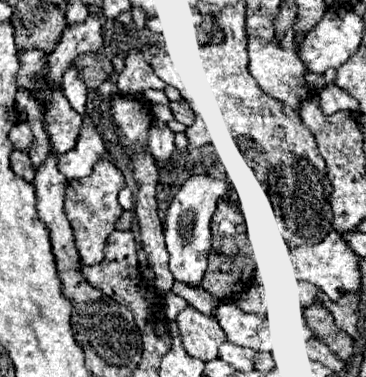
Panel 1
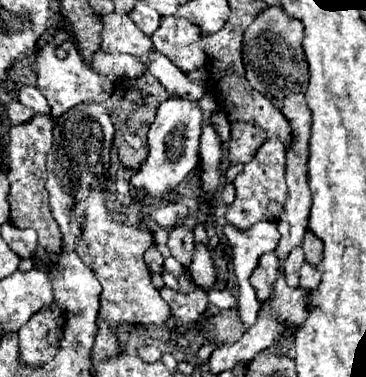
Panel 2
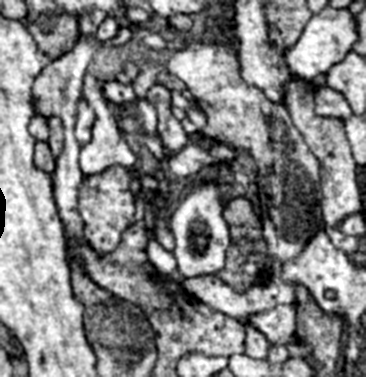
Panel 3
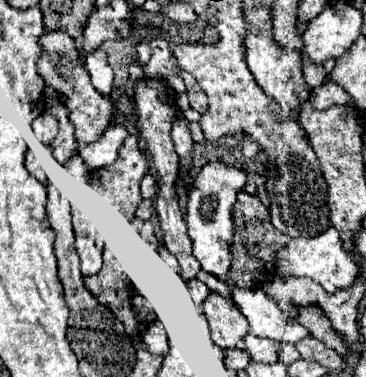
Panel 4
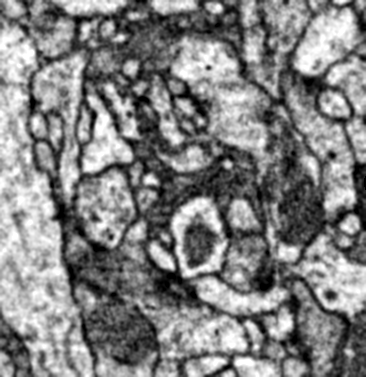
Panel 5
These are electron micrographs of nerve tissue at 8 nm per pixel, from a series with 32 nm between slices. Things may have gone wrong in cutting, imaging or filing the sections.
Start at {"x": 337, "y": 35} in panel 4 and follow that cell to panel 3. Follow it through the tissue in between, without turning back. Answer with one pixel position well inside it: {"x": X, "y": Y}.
{"x": 330, "y": 35}

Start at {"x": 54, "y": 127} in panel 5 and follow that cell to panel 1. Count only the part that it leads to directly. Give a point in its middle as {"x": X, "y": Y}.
{"x": 39, "y": 148}

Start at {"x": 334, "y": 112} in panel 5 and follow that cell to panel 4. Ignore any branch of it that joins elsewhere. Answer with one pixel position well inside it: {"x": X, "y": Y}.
{"x": 328, "y": 94}

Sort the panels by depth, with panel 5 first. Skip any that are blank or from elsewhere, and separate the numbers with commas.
5, 3, 2, 1, 4

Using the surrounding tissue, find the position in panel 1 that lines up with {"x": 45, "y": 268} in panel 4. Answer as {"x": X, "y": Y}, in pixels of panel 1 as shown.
{"x": 43, "y": 262}

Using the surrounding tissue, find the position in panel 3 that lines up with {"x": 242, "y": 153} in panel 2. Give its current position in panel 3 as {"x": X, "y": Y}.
{"x": 131, "y": 236}

